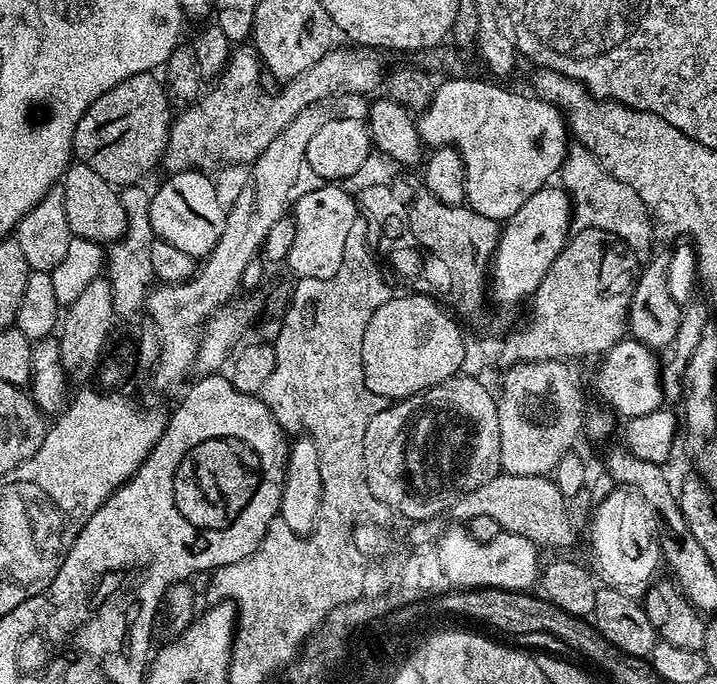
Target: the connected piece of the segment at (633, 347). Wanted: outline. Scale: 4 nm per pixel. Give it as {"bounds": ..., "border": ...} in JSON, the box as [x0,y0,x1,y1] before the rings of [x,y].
{"bounds":[596,338,664,418],"border":[[[635,338],[620,340],[609,352],[605,352],[596,372],[596,392],[605,400],[603,403],[624,418],[645,416],[661,408],[664,400],[664,391],[660,388],[662,364],[659,359],[656,361],[656,356],[653,349]]]}

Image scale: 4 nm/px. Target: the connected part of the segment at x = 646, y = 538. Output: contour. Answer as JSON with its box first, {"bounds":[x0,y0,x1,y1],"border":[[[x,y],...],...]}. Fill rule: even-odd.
{"bounds":[592,486,662,598],"border":[[[623,486],[613,489],[592,516],[592,560],[596,563],[594,572],[601,585],[640,598],[653,583],[652,575],[656,567],[662,564],[662,540],[658,535],[656,515],[650,506],[646,506],[646,498],[632,489]]]}

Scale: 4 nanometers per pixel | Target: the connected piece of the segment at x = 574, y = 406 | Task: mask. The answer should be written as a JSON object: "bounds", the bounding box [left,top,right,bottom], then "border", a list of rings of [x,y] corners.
{"bounds":[496,362,586,476],"border":[[[541,362],[539,364],[517,364],[507,369],[504,385],[498,388],[496,401],[496,431],[500,442],[500,467],[519,476],[548,476],[555,473],[560,459],[573,451],[575,442],[582,436],[586,407],[580,384],[564,362]]]}

